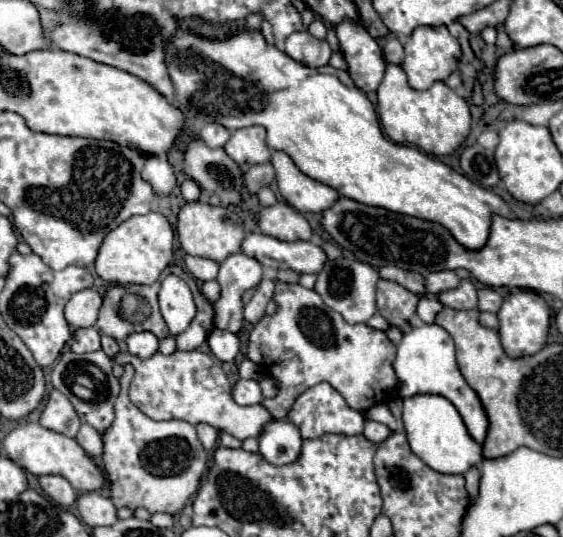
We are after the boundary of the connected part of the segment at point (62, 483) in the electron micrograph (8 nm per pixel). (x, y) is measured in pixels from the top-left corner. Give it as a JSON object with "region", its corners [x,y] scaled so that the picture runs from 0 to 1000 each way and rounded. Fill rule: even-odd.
{"region":[[[78,885],[78,888],[71,888],[71,907],[107,944],[124,944],[135,933],[135,926],[139,926],[135,911],[117,892],[107,892],[103,885]]]}

